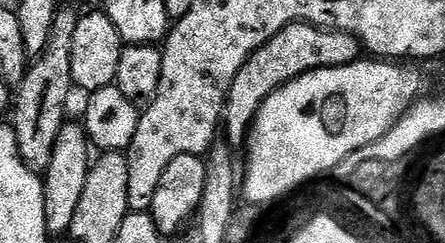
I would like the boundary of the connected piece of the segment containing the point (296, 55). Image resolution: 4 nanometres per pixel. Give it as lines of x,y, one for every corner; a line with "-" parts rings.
295,22
278,32
278,36
274,36
252,53
238,76
234,76
234,84
230,84
222,119
222,134
228,145
233,148
245,145
260,105
275,90
312,70
333,70
335,66
349,66
361,54
360,43
349,34
340,34
337,30
322,30
308,22

